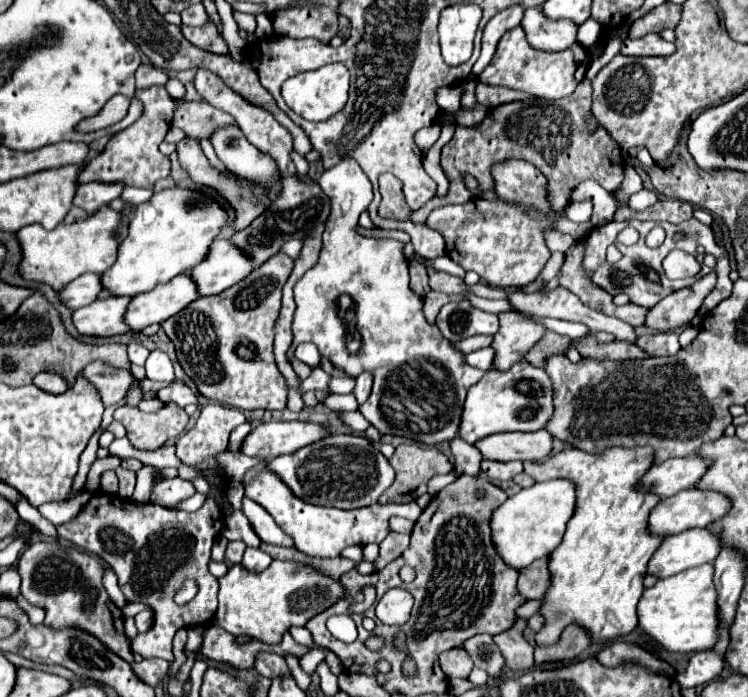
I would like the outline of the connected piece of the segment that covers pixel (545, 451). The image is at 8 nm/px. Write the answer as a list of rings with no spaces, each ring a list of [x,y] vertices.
[[[544,429],[536,433],[496,433],[478,439],[476,447],[484,459],[492,461],[542,461],[550,455],[552,435]]]

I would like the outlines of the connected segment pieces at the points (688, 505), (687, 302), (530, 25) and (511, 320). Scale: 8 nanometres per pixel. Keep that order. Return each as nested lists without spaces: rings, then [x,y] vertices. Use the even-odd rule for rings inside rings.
[[[686,489],[676,493],[668,499],[662,499],[660,505],[650,513],[650,531],[656,535],[678,535],[682,531],[694,527],[706,527],[718,519],[722,519],[730,511],[730,499],[718,491],[704,491],[704,489]]]
[[[708,273],[706,277],[698,279],[692,287],[684,287],[680,291],[670,293],[660,303],[648,309],[644,325],[654,331],[672,331],[682,325],[688,325],[714,285],[716,273]]]
[[[542,7],[526,9],[522,19],[522,27],[526,31],[526,39],[532,47],[540,51],[562,51],[576,41],[578,25],[570,19],[550,19],[542,11]]]
[[[520,311],[500,313],[500,329],[494,335],[492,347],[496,349],[494,369],[508,369],[524,359],[524,355],[544,337],[548,329]]]

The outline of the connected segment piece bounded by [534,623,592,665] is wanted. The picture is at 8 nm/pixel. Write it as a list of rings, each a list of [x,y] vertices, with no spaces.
[[[576,623],[568,625],[562,631],[560,643],[552,645],[552,647],[536,647],[534,651],[534,659],[536,665],[542,663],[556,663],[556,661],[568,661],[568,659],[576,659],[588,645],[590,645],[590,635],[584,627],[578,627]]]

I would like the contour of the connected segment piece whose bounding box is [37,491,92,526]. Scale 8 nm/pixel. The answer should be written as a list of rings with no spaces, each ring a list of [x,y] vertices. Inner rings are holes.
[[[86,491],[69,500],[44,503],[37,509],[44,518],[57,526],[74,518],[81,507],[89,501],[91,496],[91,493]]]

